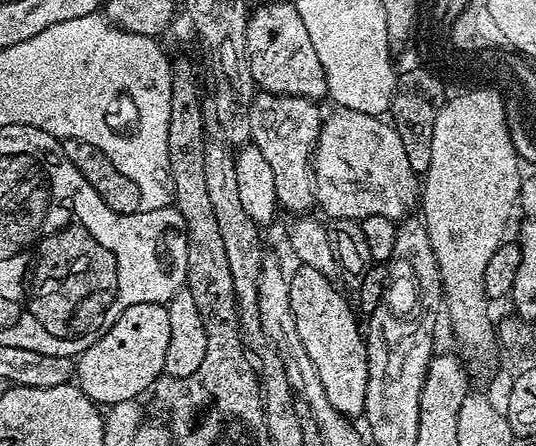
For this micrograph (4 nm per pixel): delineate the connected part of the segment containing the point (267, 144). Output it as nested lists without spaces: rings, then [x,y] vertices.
[[[256,93],[252,100],[249,112],[249,128],[251,129],[250,141],[257,148],[261,148],[261,156],[269,163],[269,169],[273,171],[273,188],[277,192],[277,203],[287,210],[292,210],[295,216],[303,216],[308,213],[310,206],[316,205],[315,201],[315,175],[313,173],[313,155],[319,144],[319,132],[321,129],[321,114],[314,101],[305,98],[293,98],[289,94]]]

